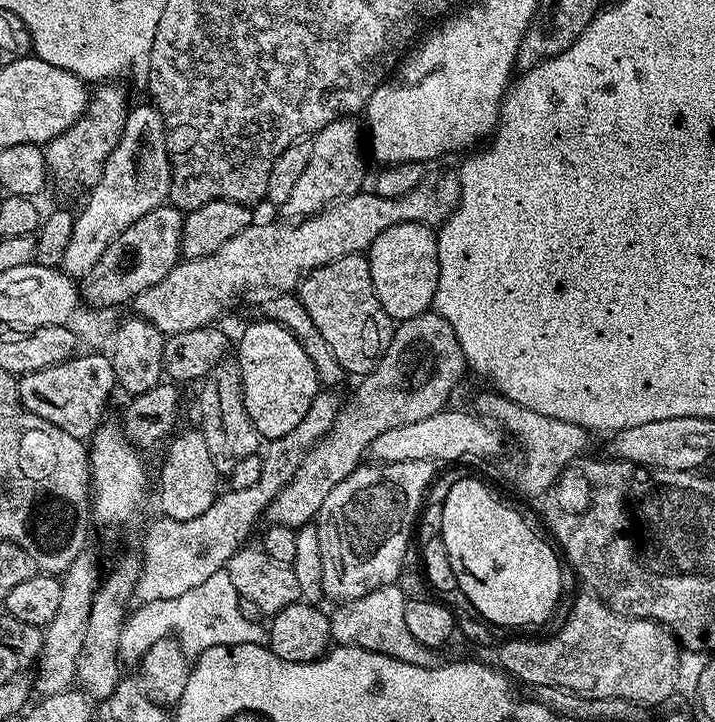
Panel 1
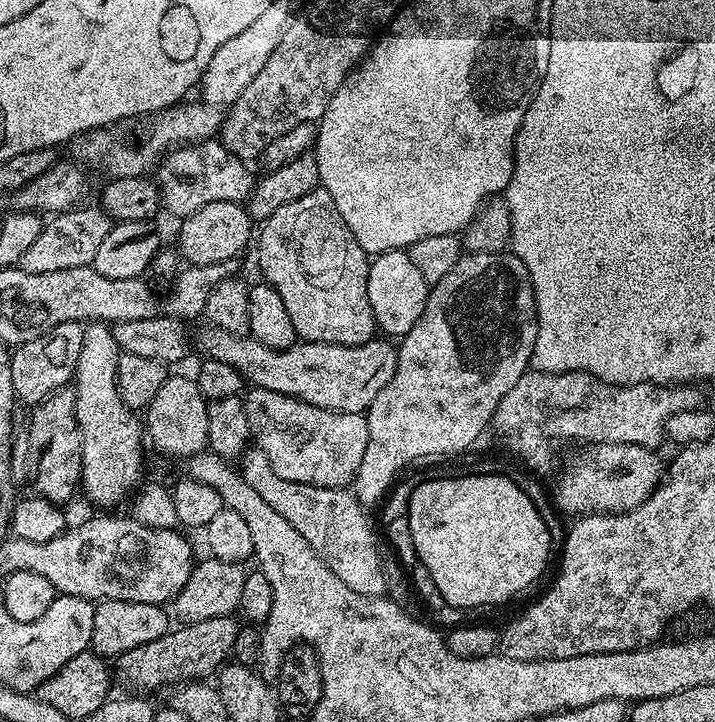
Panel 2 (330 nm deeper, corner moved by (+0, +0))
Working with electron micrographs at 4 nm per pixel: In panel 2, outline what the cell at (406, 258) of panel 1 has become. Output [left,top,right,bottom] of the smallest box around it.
[366,251,430,338]

